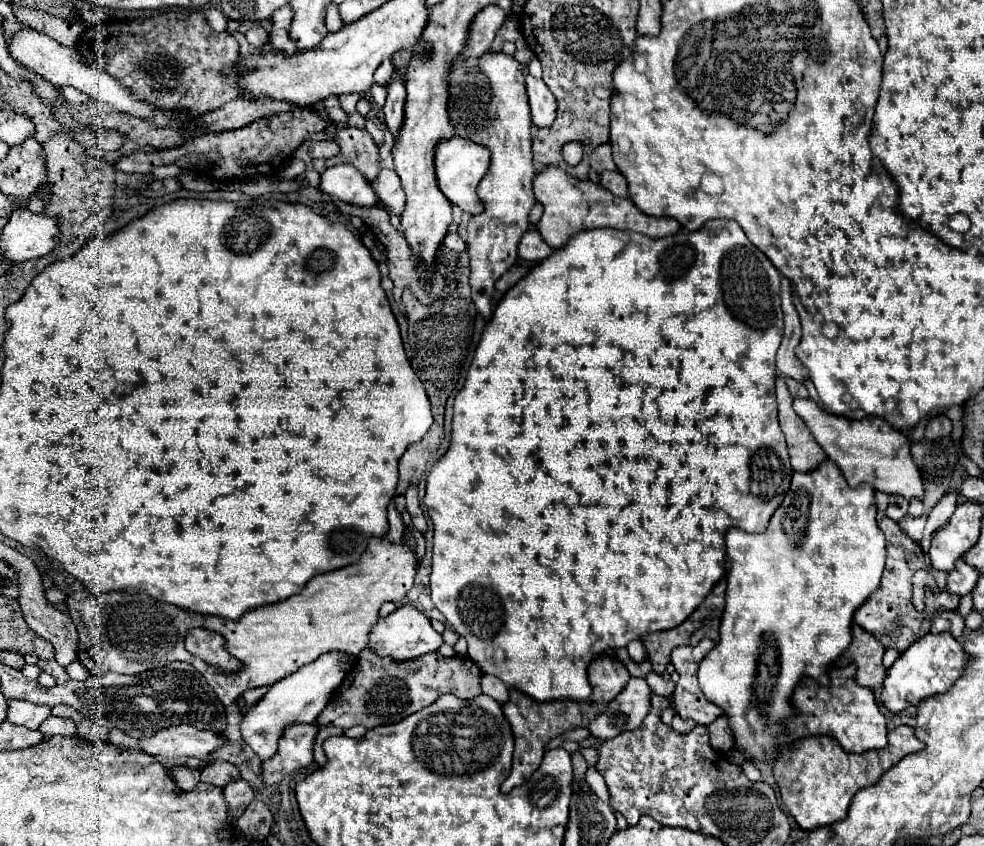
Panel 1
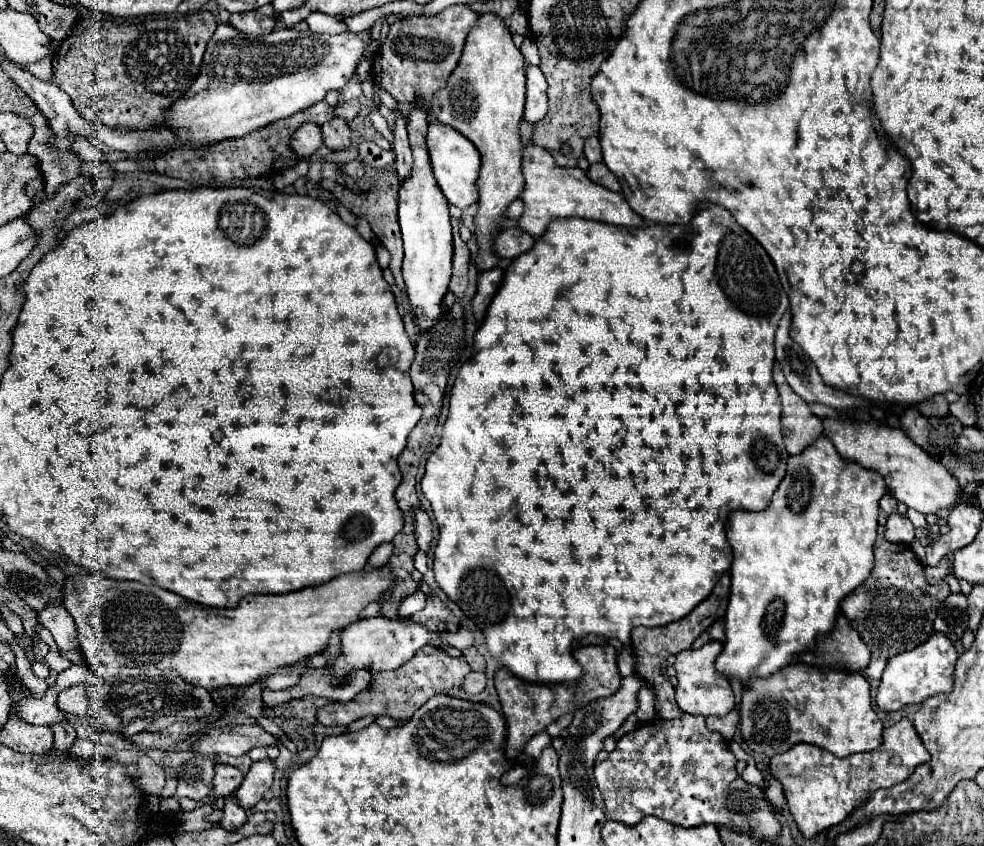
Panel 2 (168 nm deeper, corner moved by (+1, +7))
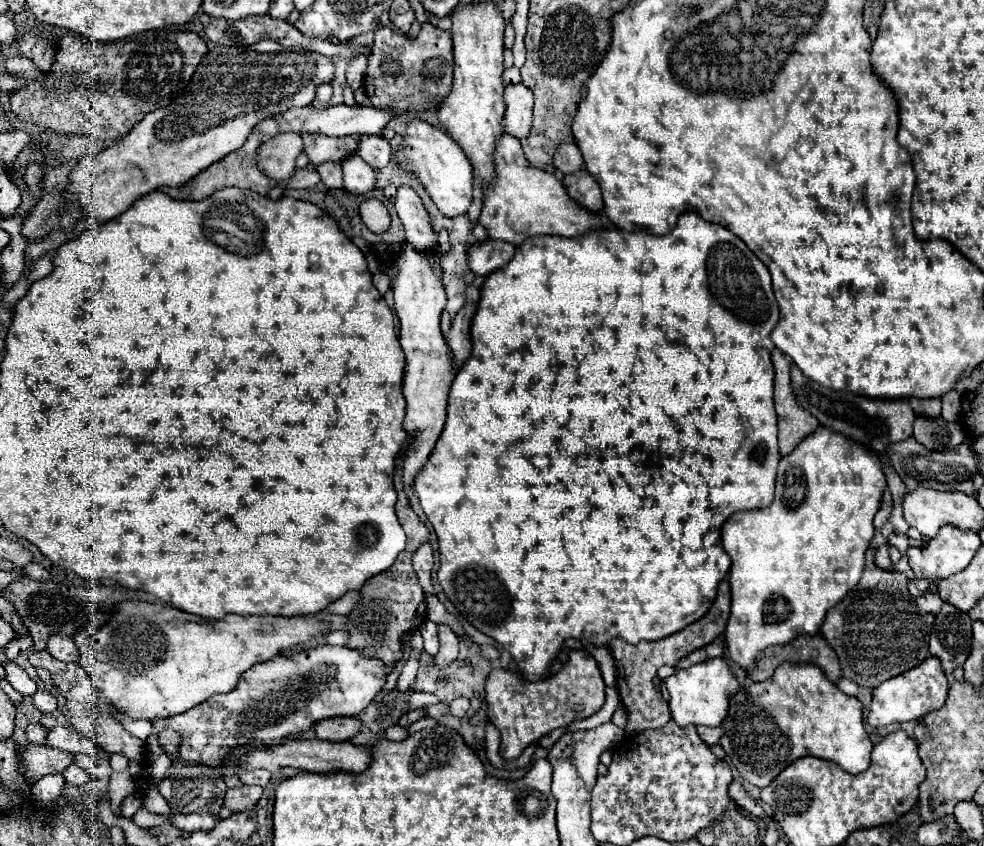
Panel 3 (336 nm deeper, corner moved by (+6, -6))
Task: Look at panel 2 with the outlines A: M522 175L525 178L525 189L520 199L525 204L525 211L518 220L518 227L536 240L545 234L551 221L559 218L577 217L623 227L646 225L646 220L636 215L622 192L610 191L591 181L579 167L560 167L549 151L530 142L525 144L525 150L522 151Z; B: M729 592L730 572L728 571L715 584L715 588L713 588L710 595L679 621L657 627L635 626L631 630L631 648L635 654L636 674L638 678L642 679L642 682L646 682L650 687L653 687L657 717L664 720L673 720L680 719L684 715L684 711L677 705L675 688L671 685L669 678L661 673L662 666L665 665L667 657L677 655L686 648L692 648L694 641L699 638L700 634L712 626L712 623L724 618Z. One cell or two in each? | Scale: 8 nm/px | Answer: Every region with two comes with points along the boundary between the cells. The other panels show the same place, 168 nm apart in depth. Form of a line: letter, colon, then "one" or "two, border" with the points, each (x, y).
A: one
B: one

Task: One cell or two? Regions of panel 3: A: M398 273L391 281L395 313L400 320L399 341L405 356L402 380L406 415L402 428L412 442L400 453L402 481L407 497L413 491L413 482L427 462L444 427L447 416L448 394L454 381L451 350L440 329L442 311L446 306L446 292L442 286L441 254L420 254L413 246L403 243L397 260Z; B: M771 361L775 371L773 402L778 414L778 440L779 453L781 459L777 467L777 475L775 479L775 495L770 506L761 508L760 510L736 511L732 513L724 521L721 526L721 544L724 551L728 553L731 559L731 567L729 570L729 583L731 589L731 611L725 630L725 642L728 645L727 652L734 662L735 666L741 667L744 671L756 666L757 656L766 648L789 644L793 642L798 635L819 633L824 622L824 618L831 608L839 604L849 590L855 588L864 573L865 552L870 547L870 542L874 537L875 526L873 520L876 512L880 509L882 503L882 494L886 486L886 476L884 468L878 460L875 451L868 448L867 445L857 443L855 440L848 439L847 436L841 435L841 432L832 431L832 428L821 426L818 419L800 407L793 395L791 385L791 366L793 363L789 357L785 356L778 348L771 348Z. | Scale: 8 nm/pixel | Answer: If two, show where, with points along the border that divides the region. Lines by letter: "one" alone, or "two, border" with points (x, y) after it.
A: one
B: two, border (820, 424), (789, 453), (781, 457)

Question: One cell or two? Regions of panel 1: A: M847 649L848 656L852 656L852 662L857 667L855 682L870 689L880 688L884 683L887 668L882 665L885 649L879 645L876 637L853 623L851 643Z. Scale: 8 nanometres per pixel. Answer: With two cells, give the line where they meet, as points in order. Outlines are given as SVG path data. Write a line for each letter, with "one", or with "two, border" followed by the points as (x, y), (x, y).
A: one

